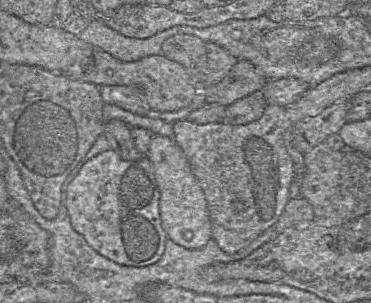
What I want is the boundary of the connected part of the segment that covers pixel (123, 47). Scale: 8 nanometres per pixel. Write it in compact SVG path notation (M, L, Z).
M97 18L91 21L78 36L81 40L102 49L119 61L134 62L147 56L162 54L164 41L176 34L181 34L181 25L158 32L149 38L127 37Z

